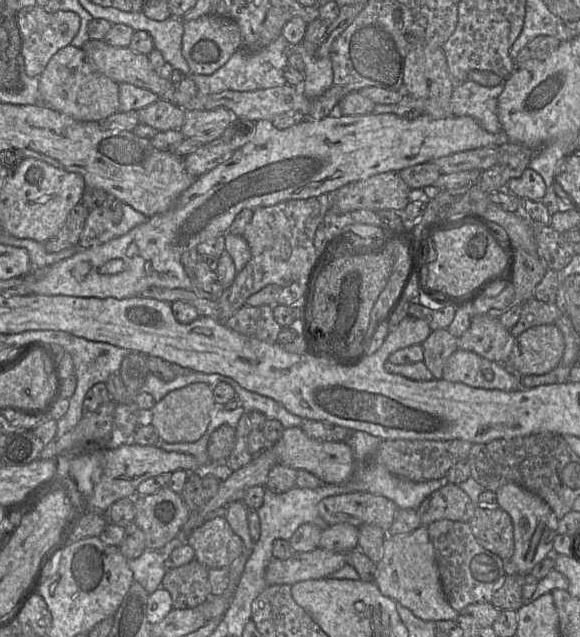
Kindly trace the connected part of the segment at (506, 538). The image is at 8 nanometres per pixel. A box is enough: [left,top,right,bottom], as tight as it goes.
[469,506,514,560]

